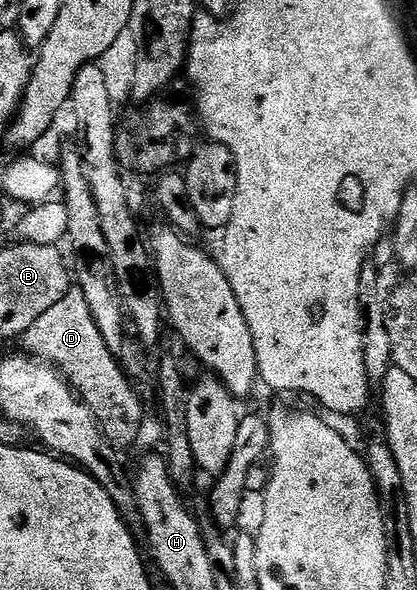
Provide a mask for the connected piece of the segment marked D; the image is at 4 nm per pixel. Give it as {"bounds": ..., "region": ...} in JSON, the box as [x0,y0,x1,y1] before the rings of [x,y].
{"bounds":[21,287,143,449],"region":[[[72,287],[67,291],[65,297],[61,297],[56,305],[47,309],[29,327],[26,333],[21,337],[23,348],[30,356],[42,360],[45,357],[55,359],[57,363],[63,365],[65,371],[73,377],[77,387],[85,398],[87,408],[94,413],[94,417],[100,423],[100,430],[104,438],[116,448],[124,449],[139,439],[139,430],[143,427],[143,403],[139,400],[139,395],[134,391],[130,384],[130,378],[124,374],[123,368],[119,366],[116,359],[108,351],[104,338],[97,330],[96,322],[93,321],[93,315],[89,312],[89,303],[85,300],[83,289]]]}

